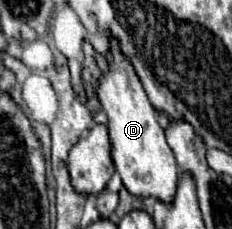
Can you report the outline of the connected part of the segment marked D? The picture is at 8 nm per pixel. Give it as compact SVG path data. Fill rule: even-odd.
M109 36L109 58L105 58L105 70L97 82L97 96L103 112L109 118L109 138L111 138L111 156L115 170L119 172L125 188L137 196L155 196L163 202L173 200L179 168L173 156L173 150L165 142L163 128L157 122L157 112L151 106L139 76L135 74L127 56L119 50L119 40Z

